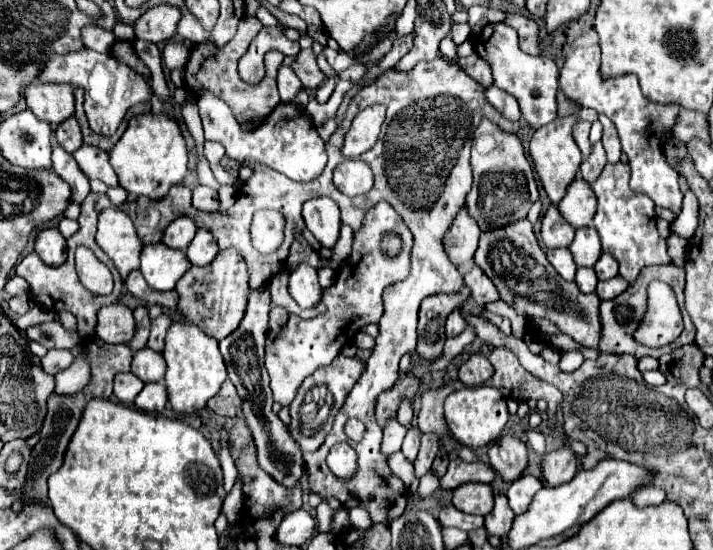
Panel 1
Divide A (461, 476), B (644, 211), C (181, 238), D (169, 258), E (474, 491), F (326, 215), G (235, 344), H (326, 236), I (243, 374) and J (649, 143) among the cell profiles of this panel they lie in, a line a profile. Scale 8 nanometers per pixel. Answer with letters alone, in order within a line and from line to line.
A
B
C
D
E
F H
G I
J

